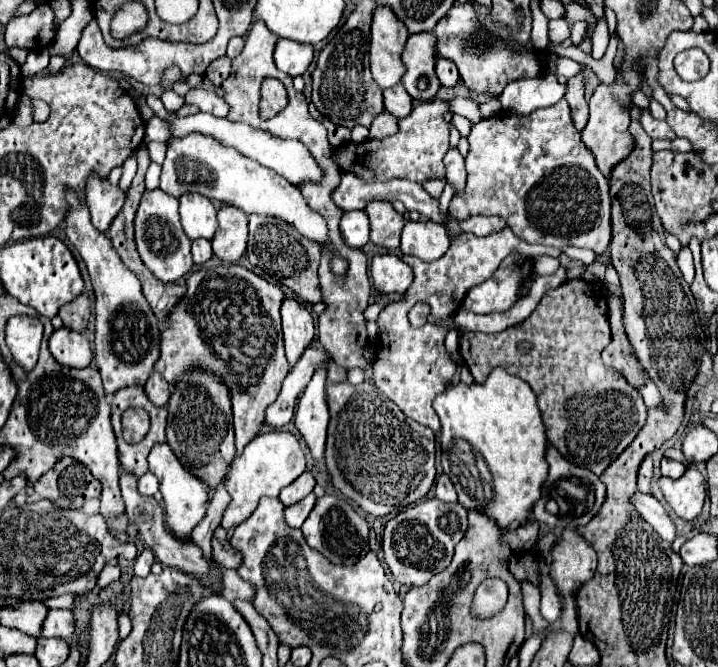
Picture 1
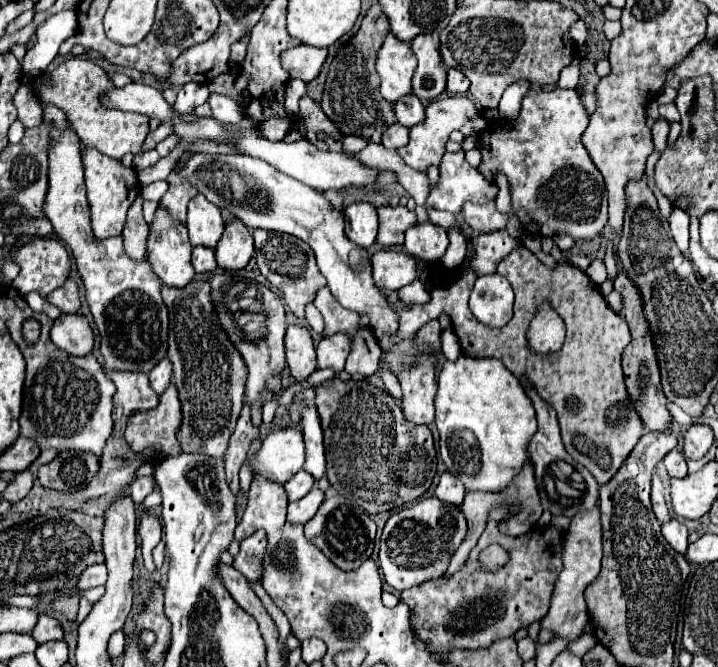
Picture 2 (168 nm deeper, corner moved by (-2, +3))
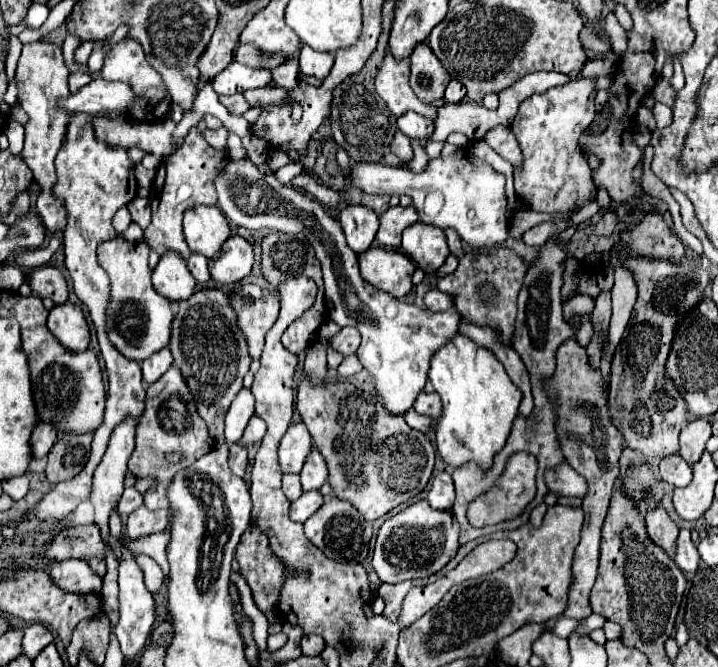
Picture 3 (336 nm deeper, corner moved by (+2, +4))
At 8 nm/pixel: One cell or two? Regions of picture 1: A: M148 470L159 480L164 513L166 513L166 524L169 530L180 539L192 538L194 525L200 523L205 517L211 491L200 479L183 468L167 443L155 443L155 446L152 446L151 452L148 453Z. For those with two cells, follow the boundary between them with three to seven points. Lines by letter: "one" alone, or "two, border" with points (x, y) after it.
A: one

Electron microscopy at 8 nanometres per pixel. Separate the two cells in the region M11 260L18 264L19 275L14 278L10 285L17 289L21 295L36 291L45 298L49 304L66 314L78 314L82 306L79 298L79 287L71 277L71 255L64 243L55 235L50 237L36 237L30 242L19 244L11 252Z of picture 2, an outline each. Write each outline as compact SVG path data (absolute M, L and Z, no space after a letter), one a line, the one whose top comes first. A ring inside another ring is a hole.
M55 235L36 237L24 245L15 246L11 252L11 260L18 264L20 272L10 285L13 285L13 288L17 289L21 295L36 291L45 298L46 295L49 295L70 277L71 255L66 245Z
M71 277L61 286L46 295L45 300L66 314L78 314L82 306L79 298L79 287Z

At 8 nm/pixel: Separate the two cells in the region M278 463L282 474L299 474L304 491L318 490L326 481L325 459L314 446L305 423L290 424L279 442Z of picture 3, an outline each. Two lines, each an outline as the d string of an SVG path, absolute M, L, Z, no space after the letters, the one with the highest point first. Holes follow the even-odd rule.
M305 423L290 424L278 447L278 463L282 474L299 474L312 446L314 443Z
M315 446L309 450L308 457L306 457L299 475L304 491L318 490L327 481L328 469L325 459Z

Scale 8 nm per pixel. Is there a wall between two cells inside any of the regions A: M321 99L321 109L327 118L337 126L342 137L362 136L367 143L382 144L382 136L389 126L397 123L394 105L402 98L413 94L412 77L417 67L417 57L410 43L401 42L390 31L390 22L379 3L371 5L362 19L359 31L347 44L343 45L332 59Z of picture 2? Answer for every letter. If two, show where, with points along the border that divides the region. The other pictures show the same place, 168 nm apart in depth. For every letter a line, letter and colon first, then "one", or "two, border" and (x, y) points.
A: two, border (390, 31), (377, 52), (375, 68), (379, 77), (379, 93), (393, 105)

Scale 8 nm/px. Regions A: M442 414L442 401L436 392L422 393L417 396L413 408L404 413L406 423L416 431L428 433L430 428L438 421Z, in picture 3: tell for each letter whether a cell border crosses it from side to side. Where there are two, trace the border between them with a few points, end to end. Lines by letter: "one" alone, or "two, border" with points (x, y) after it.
A: two, border (411, 409), (427, 416), (434, 423)

